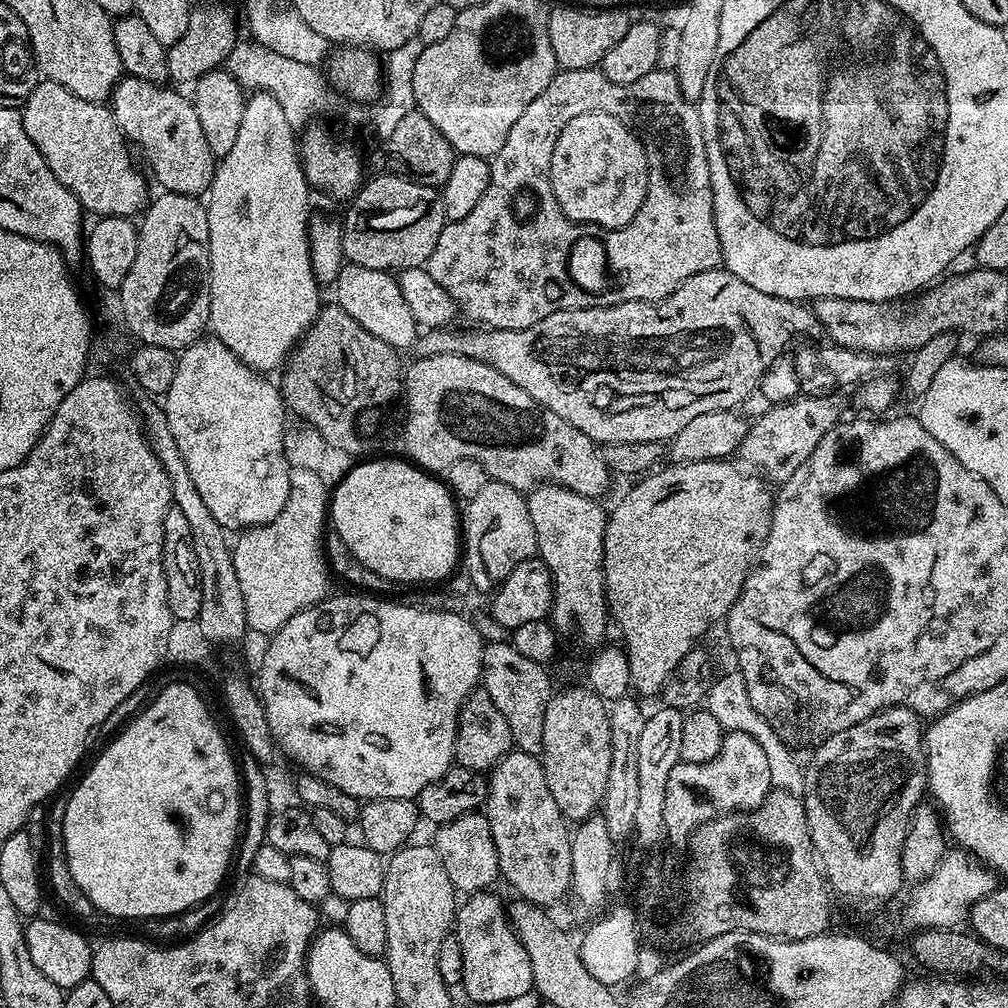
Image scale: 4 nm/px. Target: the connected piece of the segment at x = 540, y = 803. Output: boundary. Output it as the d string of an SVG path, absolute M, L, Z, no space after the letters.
M519 750L510 751L492 767L486 779L488 782L486 817L497 850L498 866L503 882L505 880L516 891L513 893L519 899L528 900L532 904L552 906L548 904L558 903L563 896L565 899L572 886L570 866L572 832L569 821L565 820L562 810L558 810L558 802L554 802L554 794L550 794L550 786L546 786L546 774L541 757Z

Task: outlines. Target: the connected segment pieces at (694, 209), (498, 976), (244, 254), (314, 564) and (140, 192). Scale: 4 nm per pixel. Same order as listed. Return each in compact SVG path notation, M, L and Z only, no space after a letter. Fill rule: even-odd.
M599 67L566 68L557 71L550 86L546 86L546 90L542 90L542 94L538 94L538 98L534 98L534 102L530 102L530 106L526 106L526 110L522 110L518 122L514 122L514 126L510 126L510 134L506 138L506 142L502 142L502 150L498 150L495 156L491 157L490 163L492 166L490 186L486 186L486 194L482 194L478 206L474 206L474 210L470 210L470 214L466 214L466 218L445 223L442 234L438 234L438 246L434 246L434 254L430 254L426 265L430 278L434 278L434 282L438 282L438 286L442 286L442 290L446 290L446 294L450 294L457 309L463 315L465 312L470 319L477 320L480 323L477 325L483 326L485 329L526 330L530 326L534 326L534 322L542 322L542 318L546 318L550 314L571 308L608 308L611 304L621 304L631 300L661 300L672 293L679 284L686 282L686 278L711 268L721 267L722 257L718 242L718 230L714 222L714 202L710 186L710 166L706 162L706 146L702 134L700 109L682 94L675 71L657 70L638 78L638 82L630 82L629 84L610 82L610 78L606 78L600 72ZM587 112L605 112L616 116L637 136L645 148L646 162L648 163L648 190L651 194L645 198L637 216L625 228L609 231L607 228L598 228L595 224L572 223L564 216L551 192L548 171L550 170L555 142L558 141L563 126L570 118Z
M473 892L456 910L454 934L462 946L462 989L476 1006L482 1002L506 1002L506 998L533 991L530 954L526 954L526 946L522 946L508 921L505 901L493 892Z
M253 91L245 99L242 110L242 122L238 125L238 139L230 154L219 157L213 182L206 193L206 207L208 221L210 222L210 314L208 322L210 332L215 339L220 340L233 352L242 363L250 366L255 372L272 374L272 371L283 369L286 361L292 355L292 349L299 344L308 329L316 322L320 313L322 299L320 300L321 285L316 283L316 275L310 262L310 242L308 241L308 196L310 189L304 177L304 167L300 165L300 149L298 147L298 132L286 118L286 113L273 94Z
M292 468L290 471L290 498L286 498L286 506L282 506L282 514L268 524L258 528L241 531L232 544L234 571L238 574L238 582L242 585L242 602L246 602L246 622L254 633L268 632L275 634L283 624L290 622L294 614L328 599L328 576L330 565L326 559L324 542L326 539L326 517L330 512L330 488L313 474L311 470Z
M41 79L23 101L22 111L30 142L38 146L42 158L46 158L46 166L54 170L54 178L78 198L85 213L129 218L143 213L150 200L148 184L136 169L128 153L129 141L112 117L107 103L95 104L86 98L78 98L78 94L70 94L66 86Z

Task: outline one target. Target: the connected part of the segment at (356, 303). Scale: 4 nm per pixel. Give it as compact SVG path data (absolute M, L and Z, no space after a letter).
M346 262L338 270L334 291L335 304L346 310L362 330L370 330L374 338L382 338L382 342L397 350L411 349L415 345L418 325L414 314L410 314L410 306L406 306L406 298L402 298L402 290L393 273Z

